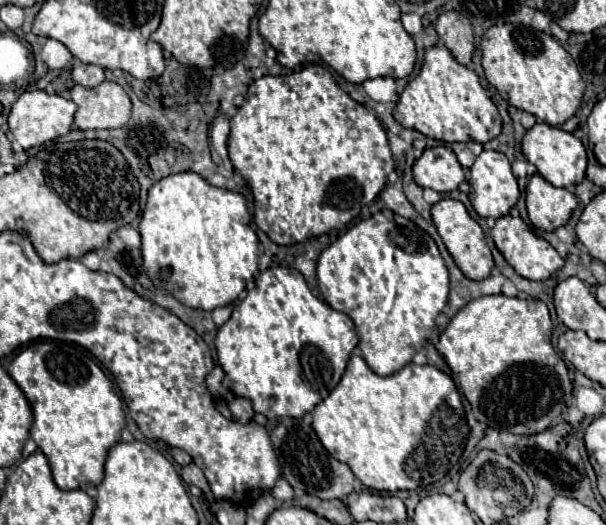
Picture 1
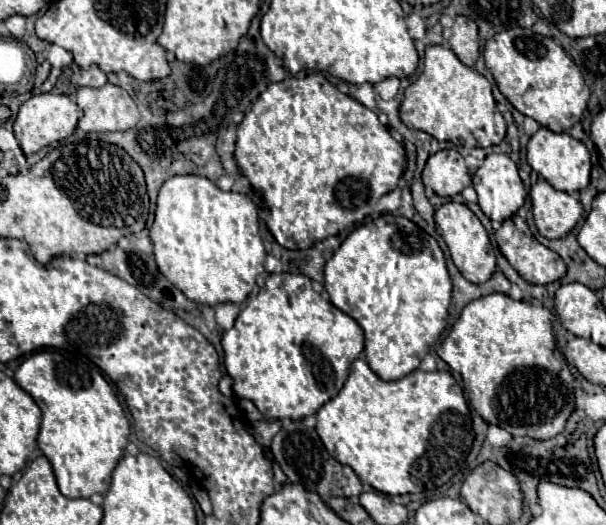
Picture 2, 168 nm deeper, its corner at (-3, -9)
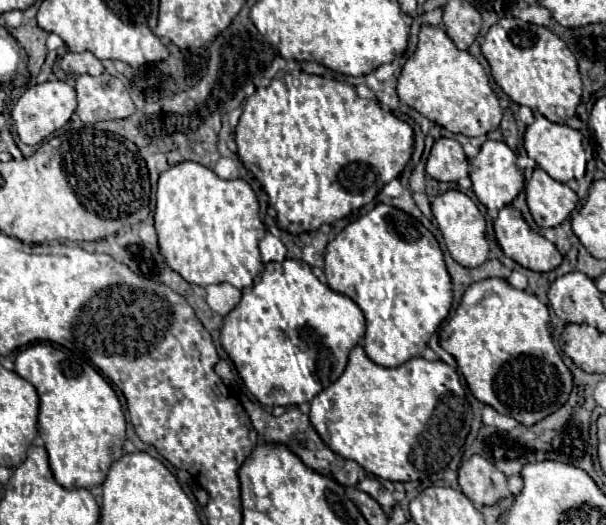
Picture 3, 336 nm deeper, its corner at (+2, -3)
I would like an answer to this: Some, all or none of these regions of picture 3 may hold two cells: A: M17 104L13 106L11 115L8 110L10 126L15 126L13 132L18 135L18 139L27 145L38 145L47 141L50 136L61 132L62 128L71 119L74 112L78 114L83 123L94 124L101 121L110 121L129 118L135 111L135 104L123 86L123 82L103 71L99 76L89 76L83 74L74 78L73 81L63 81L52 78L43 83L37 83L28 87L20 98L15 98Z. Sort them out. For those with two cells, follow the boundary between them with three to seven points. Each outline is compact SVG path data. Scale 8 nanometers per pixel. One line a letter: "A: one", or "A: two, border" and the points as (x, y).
A: two, border (73, 81), (77, 102), (76, 111)

